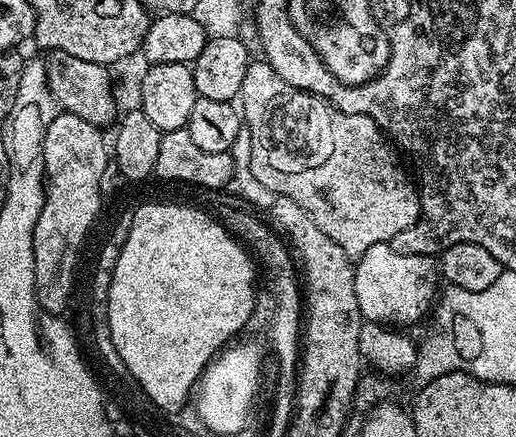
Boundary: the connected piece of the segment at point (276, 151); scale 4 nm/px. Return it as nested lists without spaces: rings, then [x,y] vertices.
[[[264,60],[251,61],[248,72],[244,72],[244,84],[240,95],[240,113],[243,123],[251,130],[252,175],[256,176],[261,184],[264,184],[270,192],[277,196],[288,196],[288,200],[296,200],[296,204],[300,204],[300,208],[304,208],[304,212],[308,212],[308,216],[312,216],[312,220],[316,220],[320,232],[332,236],[332,240],[336,240],[336,244],[340,244],[340,248],[344,248],[344,252],[351,260],[361,258],[364,252],[368,252],[368,248],[372,248],[372,244],[390,243],[396,235],[404,232],[404,228],[415,226],[418,222],[418,218],[422,215],[419,187],[410,185],[410,178],[406,175],[405,168],[402,167],[401,160],[403,161],[403,159],[400,157],[399,151],[392,145],[391,139],[368,116],[346,114],[326,98],[309,94],[306,90],[294,90],[292,84],[288,84],[288,80],[280,80],[280,76],[276,76],[276,72]]]

